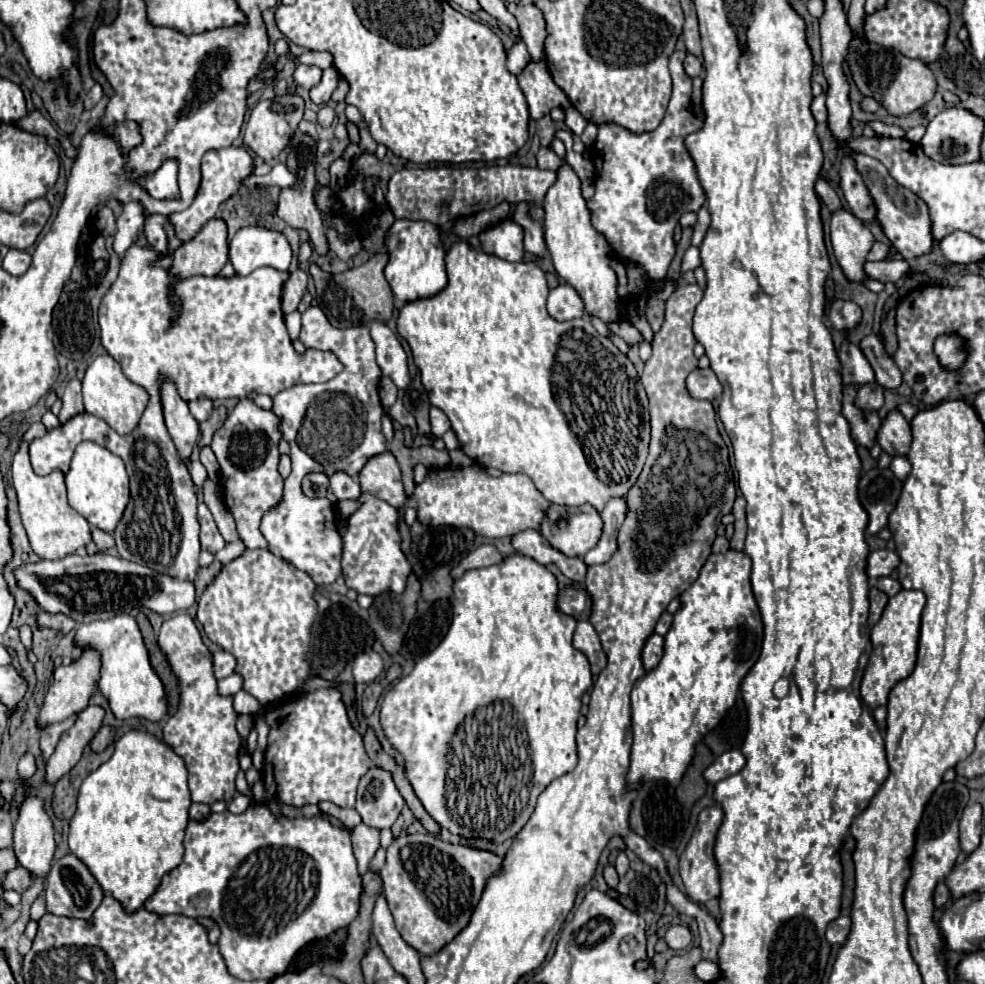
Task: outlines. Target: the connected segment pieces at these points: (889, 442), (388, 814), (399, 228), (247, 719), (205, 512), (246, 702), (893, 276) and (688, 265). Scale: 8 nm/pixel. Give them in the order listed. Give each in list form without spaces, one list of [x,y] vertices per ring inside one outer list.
[[[900,410],[888,412],[888,416],[882,420],[882,426],[878,430],[878,444],[882,446],[884,452],[890,456],[896,454],[908,454],[910,442],[912,442],[912,432],[908,420],[900,414]]]
[[[372,766],[358,784],[356,812],[362,816],[362,822],[378,830],[392,828],[398,814],[402,812],[404,798],[398,792],[392,774],[384,768]]]
[[[396,220],[384,238],[384,250],[388,254],[388,264],[384,268],[384,276],[400,302],[424,298],[438,294],[446,286],[446,266],[444,266],[444,246],[440,242],[440,234],[436,226],[430,222],[414,222],[414,220]]]
[[[238,715],[237,721],[236,721],[236,728],[241,736],[241,738],[244,740],[244,738],[247,738],[251,730],[253,729],[253,716],[251,715]]]
[[[200,500],[198,504],[198,518],[200,518],[200,526],[202,526],[202,534],[200,534],[200,542],[202,542],[202,548],[216,554],[218,550],[224,548],[224,538],[222,534],[218,532],[216,528],[216,522],[214,522],[214,516],[212,512],[208,510],[208,506]]]
[[[240,690],[240,692],[234,696],[234,710],[236,710],[238,714],[256,714],[258,702],[256,702],[256,698],[252,698],[248,692]]]
[[[882,260],[882,262],[866,262],[866,274],[880,282],[896,282],[908,274],[912,274],[912,266],[906,260]]]
[[[690,246],[683,257],[681,265],[681,278],[684,273],[686,273],[686,270],[694,270],[696,266],[700,266],[700,248],[698,248],[698,246]]]

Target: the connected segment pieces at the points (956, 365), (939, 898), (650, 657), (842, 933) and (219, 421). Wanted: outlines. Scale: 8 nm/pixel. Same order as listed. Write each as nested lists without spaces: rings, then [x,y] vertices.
[[[956,332],[940,334],[934,342],[934,354],[944,370],[958,372],[958,370],[962,370],[966,358],[968,358],[966,338],[958,336]]]
[[[938,882],[936,892],[934,892],[934,904],[936,904],[936,908],[944,906],[944,904],[948,902],[948,898],[950,898],[950,890],[948,890],[948,886],[946,886],[944,882]]]
[[[652,634],[644,646],[644,652],[642,652],[642,662],[644,662],[644,668],[650,672],[658,666],[660,658],[664,654],[664,638],[660,634]]]
[[[840,916],[836,920],[832,920],[828,924],[828,930],[826,930],[826,940],[830,944],[842,944],[846,940],[850,932],[850,918],[848,916]]]
[[[216,408],[212,412],[212,416],[200,424],[200,442],[198,442],[200,448],[204,448],[204,446],[208,446],[212,442],[214,432],[224,424],[224,420],[226,420],[226,410],[224,408]]]

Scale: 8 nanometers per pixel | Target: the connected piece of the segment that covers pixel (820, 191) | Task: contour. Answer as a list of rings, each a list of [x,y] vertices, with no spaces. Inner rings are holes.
[[[818,180],[816,182],[816,194],[820,196],[820,200],[828,206],[828,210],[830,212],[838,212],[838,210],[842,210],[840,206],[842,206],[842,202],[840,202],[840,198],[838,198],[838,194],[834,192],[834,188],[826,182],[826,180]]]

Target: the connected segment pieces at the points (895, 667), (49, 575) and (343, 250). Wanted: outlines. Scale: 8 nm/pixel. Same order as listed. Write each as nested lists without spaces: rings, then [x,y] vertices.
[[[900,590],[890,602],[886,604],[882,618],[870,632],[872,640],[872,654],[862,674],[860,694],[870,708],[886,704],[888,692],[892,686],[906,678],[914,664],[916,664],[916,650],[918,650],[918,634],[920,634],[920,616],[926,604],[926,596],[920,590]]]
[[[76,552],[60,560],[40,560],[36,564],[24,564],[16,570],[20,588],[28,590],[42,610],[50,614],[66,614],[78,624],[112,618],[116,614],[128,614],[132,608],[150,608],[158,614],[170,614],[186,610],[194,604],[196,592],[192,582],[180,582],[172,576],[162,576],[122,558],[114,558],[106,552],[86,554]]]
[[[332,226],[326,228],[326,240],[328,240],[328,244],[330,244],[330,250],[332,250],[338,258],[342,258],[342,260],[352,258],[352,256],[360,250],[360,240],[358,240],[358,238],[352,238],[352,240],[344,242],[344,240],[340,238],[340,234],[338,234]]]

